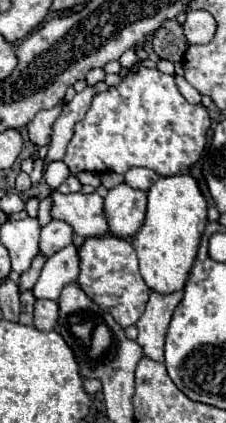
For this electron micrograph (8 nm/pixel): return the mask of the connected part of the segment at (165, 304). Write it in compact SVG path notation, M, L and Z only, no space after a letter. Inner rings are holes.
M177 290L173 294L159 294L151 292L147 308L143 316L137 320L139 338L137 344L143 348L145 356L151 360L163 362L163 344L165 344L165 332L169 328L173 310L183 298L183 290Z

